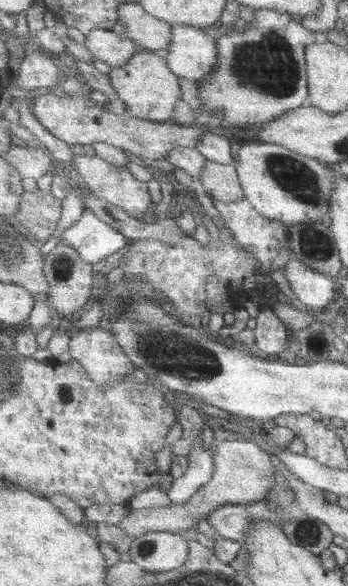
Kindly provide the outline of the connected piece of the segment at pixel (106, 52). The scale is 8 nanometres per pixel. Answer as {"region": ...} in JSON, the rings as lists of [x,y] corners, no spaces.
{"region":[[[96,29],[85,37],[84,43],[94,60],[106,63],[112,69],[125,67],[140,48],[123,34],[114,30]]]}

